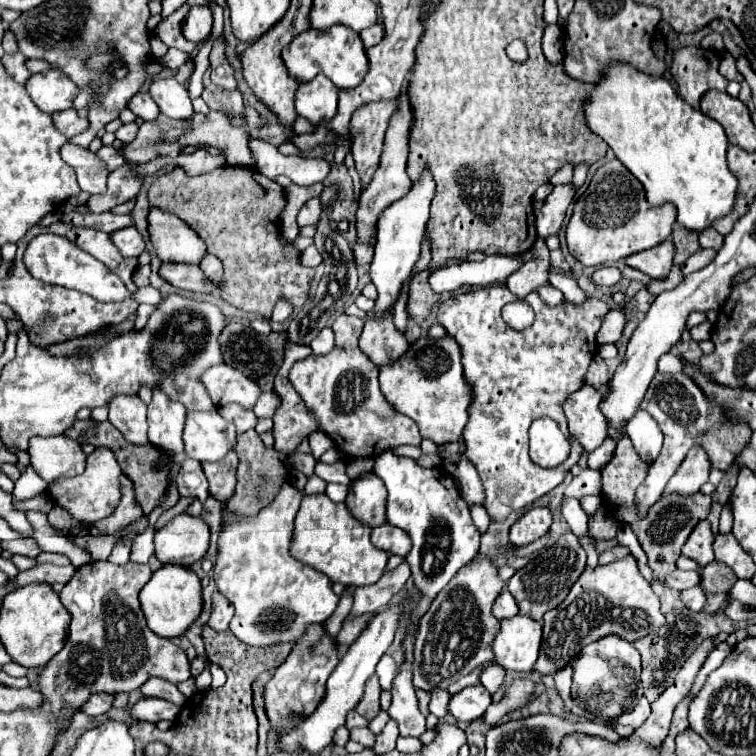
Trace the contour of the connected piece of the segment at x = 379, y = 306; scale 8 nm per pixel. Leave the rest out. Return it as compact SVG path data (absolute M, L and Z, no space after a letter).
M422 173L420 181L412 185L410 193L398 201L394 201L390 207L386 207L376 223L376 251L374 259L370 263L370 279L376 285L378 297L374 305L374 317L382 319L384 315L394 311L394 303L400 297L402 285L408 281L412 267L416 265L420 257L420 243L424 239L424 225L428 221L430 213L430 201L434 197L434 181L430 173Z

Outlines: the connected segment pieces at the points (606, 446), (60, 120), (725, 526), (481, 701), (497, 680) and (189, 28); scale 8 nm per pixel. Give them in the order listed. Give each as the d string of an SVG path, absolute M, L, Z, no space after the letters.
M608 435L598 449L588 453L588 469L602 469L612 459L614 449L616 449L616 439Z
M66 109L66 111L58 111L52 115L56 129L60 129L68 139L84 133L90 127L90 121L86 117L80 117L74 109Z
M727 501L722 509L722 517L720 517L720 533L730 533L733 526L733 515L730 509L730 502Z
M482 685L466 687L460 693L452 695L452 699L448 701L448 713L460 723L472 723L484 715L490 703L492 695L486 693Z
M490 665L490 669L482 671L482 685L490 693L496 693L504 685L504 677L506 677L506 671L500 665Z
M206 5L192 7L182 21L182 35L194 43L208 39L210 29L212 29L212 13L210 7Z

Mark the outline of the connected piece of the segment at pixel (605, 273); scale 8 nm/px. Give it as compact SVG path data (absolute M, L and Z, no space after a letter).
M600 267L592 273L592 281L598 285L598 287L610 287L614 283L620 281L620 271L616 267Z

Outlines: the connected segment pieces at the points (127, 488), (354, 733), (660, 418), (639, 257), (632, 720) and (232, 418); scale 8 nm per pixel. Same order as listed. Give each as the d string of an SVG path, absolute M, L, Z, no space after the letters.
M122 473L120 477L120 503L118 507L114 509L114 513L102 521L98 521L98 529L102 529L106 535L112 535L114 531L120 531L122 527L126 527L128 523L136 521L140 515L142 515L142 509L136 501L136 489L132 485L132 481L128 479L128 475Z
M356 727L356 729L350 731L350 739L352 741L358 741L364 747L368 747L368 745L374 743L374 733L370 733L368 727Z
M656 373L640 407L654 417L654 421L664 433L662 453L654 461L654 465L650 465L644 483L636 489L634 503L640 517L646 517L646 511L658 501L668 479L676 473L682 459L692 447L702 447L710 459L710 465L726 471L734 463L738 453L748 445L752 435L748 423L732 421L726 411L718 403L710 401L706 393L698 389L696 381L690 379L686 373Z
M666 239L652 249L646 249L646 251L640 251L640 253L626 257L624 263L650 275L652 279L656 279L662 275L666 277L670 273L672 257L674 257L674 245L672 245L672 239Z
M640 697L640 701L634 705L632 711L626 711L622 717L616 719L616 723L620 725L632 725L632 727L640 727L650 715L650 703L646 697Z
M224 405L224 407L218 407L218 413L228 419L230 423L236 425L238 433L244 433L248 429L254 429L256 427L256 415L252 411L246 411L238 405Z

